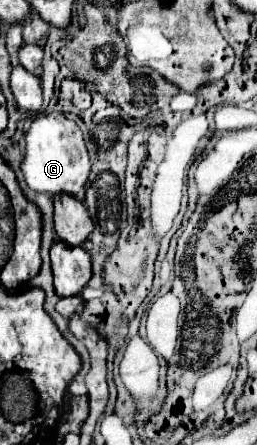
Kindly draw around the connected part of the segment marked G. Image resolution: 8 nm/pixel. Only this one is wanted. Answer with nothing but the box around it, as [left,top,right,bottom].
[22,113,90,195]

